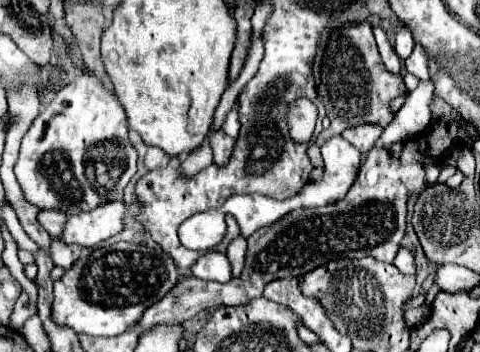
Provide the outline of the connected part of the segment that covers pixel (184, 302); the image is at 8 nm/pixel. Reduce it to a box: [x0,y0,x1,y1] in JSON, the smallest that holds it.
[140,97,464,329]

